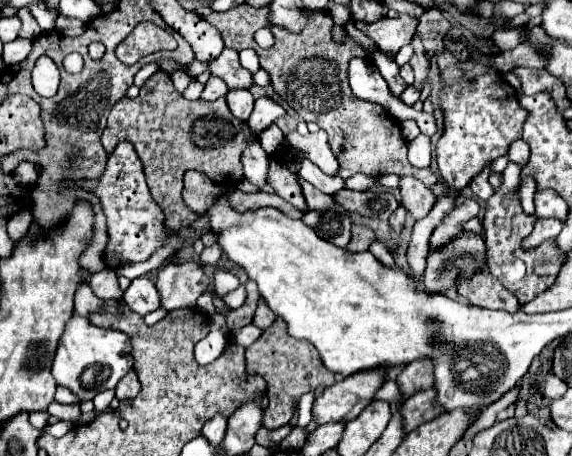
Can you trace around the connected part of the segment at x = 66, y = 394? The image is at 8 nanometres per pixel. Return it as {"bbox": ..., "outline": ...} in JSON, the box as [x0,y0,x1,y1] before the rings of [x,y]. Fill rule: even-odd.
{"bbox":[55,387,81,403],"outline":[[[57,387],[57,393],[55,393],[55,401],[59,403],[81,403],[81,399],[77,395],[73,395],[67,387]]]}

